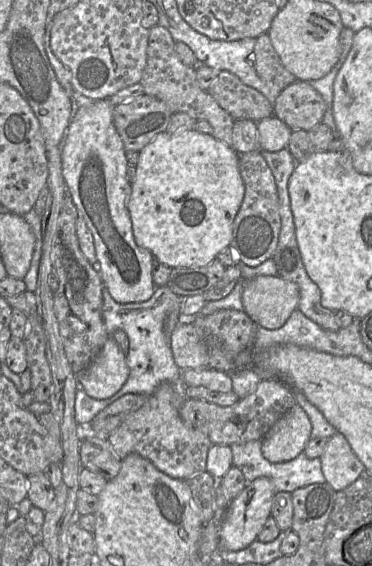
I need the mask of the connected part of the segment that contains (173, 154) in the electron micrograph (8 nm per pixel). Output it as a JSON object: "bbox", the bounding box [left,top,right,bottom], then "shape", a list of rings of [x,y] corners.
{"bbox":[128,129,245,267],"shape":[[[185,129],[175,133],[159,133],[149,144],[140,150],[139,160],[136,164],[136,175],[132,182],[132,190],[128,200],[128,211],[132,223],[132,232],[136,244],[147,249],[155,259],[169,266],[176,267],[202,267],[209,265],[217,255],[230,245],[233,224],[239,211],[245,193],[245,186],[239,170],[239,154],[212,134],[201,133],[195,129]]]}

